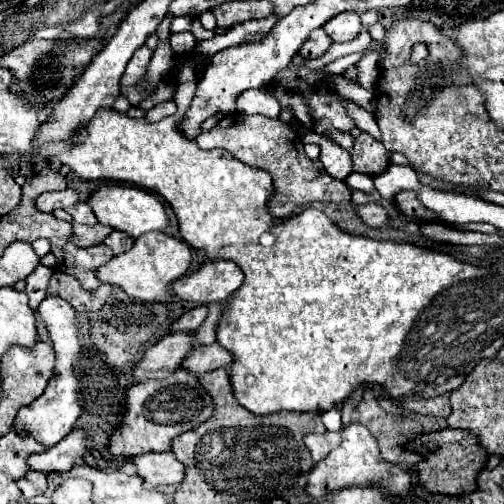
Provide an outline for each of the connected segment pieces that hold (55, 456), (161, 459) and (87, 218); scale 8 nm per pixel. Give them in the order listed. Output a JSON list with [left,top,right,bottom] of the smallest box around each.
[[29,430,91,472],[133,452,185,488],[69,202,97,224]]

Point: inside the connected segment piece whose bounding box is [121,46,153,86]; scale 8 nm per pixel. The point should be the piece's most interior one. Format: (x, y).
(137, 66)

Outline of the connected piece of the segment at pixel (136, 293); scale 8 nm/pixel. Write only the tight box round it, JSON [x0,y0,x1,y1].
[97,232,191,302]

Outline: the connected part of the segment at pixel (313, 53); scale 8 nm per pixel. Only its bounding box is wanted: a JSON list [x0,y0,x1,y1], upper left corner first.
[301,28,333,58]

